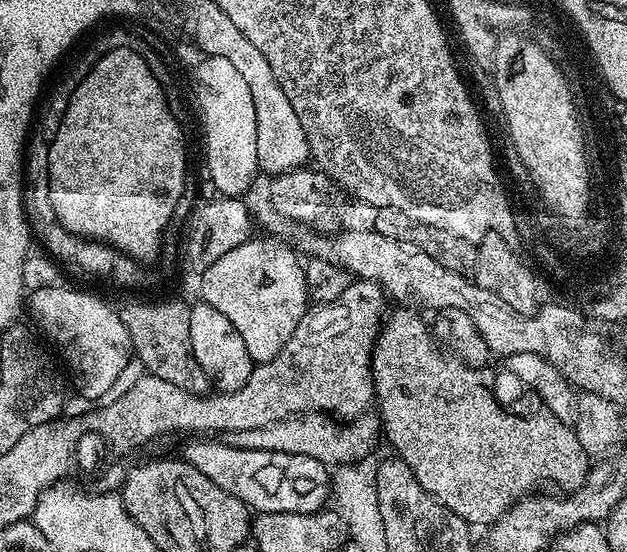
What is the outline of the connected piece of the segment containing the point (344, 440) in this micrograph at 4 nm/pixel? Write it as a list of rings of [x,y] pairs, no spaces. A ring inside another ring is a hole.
[[[305,412],[303,416],[287,416],[285,420],[270,422],[270,426],[260,426],[258,430],[229,432],[227,433],[226,440],[227,443],[242,450],[270,450],[271,452],[281,452],[282,454],[306,454],[306,458],[314,458],[318,462],[322,462],[325,467],[330,468],[369,459],[373,455],[372,450],[382,434],[382,425],[377,415],[370,415],[360,415],[351,421],[349,426],[352,427],[340,429],[338,426],[340,424],[331,415],[323,412]]]

